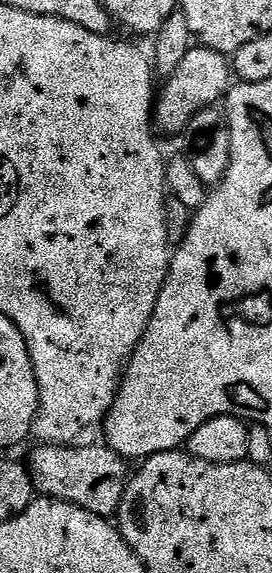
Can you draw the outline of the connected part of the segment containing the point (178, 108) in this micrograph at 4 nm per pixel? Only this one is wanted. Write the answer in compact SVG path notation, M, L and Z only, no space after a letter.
M201 45L191 46L187 55L161 84L156 95L156 127L166 135L181 136L192 117L204 108L217 104L232 86L232 67L227 56Z

